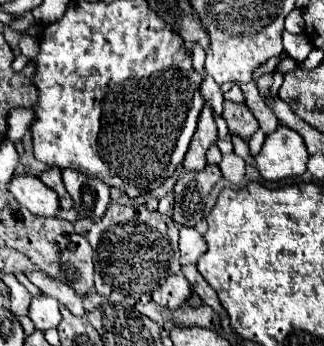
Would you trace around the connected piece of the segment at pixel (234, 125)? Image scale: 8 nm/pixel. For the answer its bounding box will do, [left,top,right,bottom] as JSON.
[222,102,258,140]

